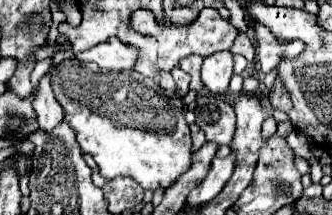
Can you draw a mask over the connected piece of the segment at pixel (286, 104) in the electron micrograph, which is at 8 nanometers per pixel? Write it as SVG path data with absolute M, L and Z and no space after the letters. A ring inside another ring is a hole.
M277 76L275 78L275 84L273 84L273 88L271 88L271 92L269 92L269 100L271 100L271 106L273 108L279 108L279 110L283 110L283 112L289 112L291 110L291 98L289 98L289 92L287 92L287 88L283 86L283 82L281 82L281 78Z

